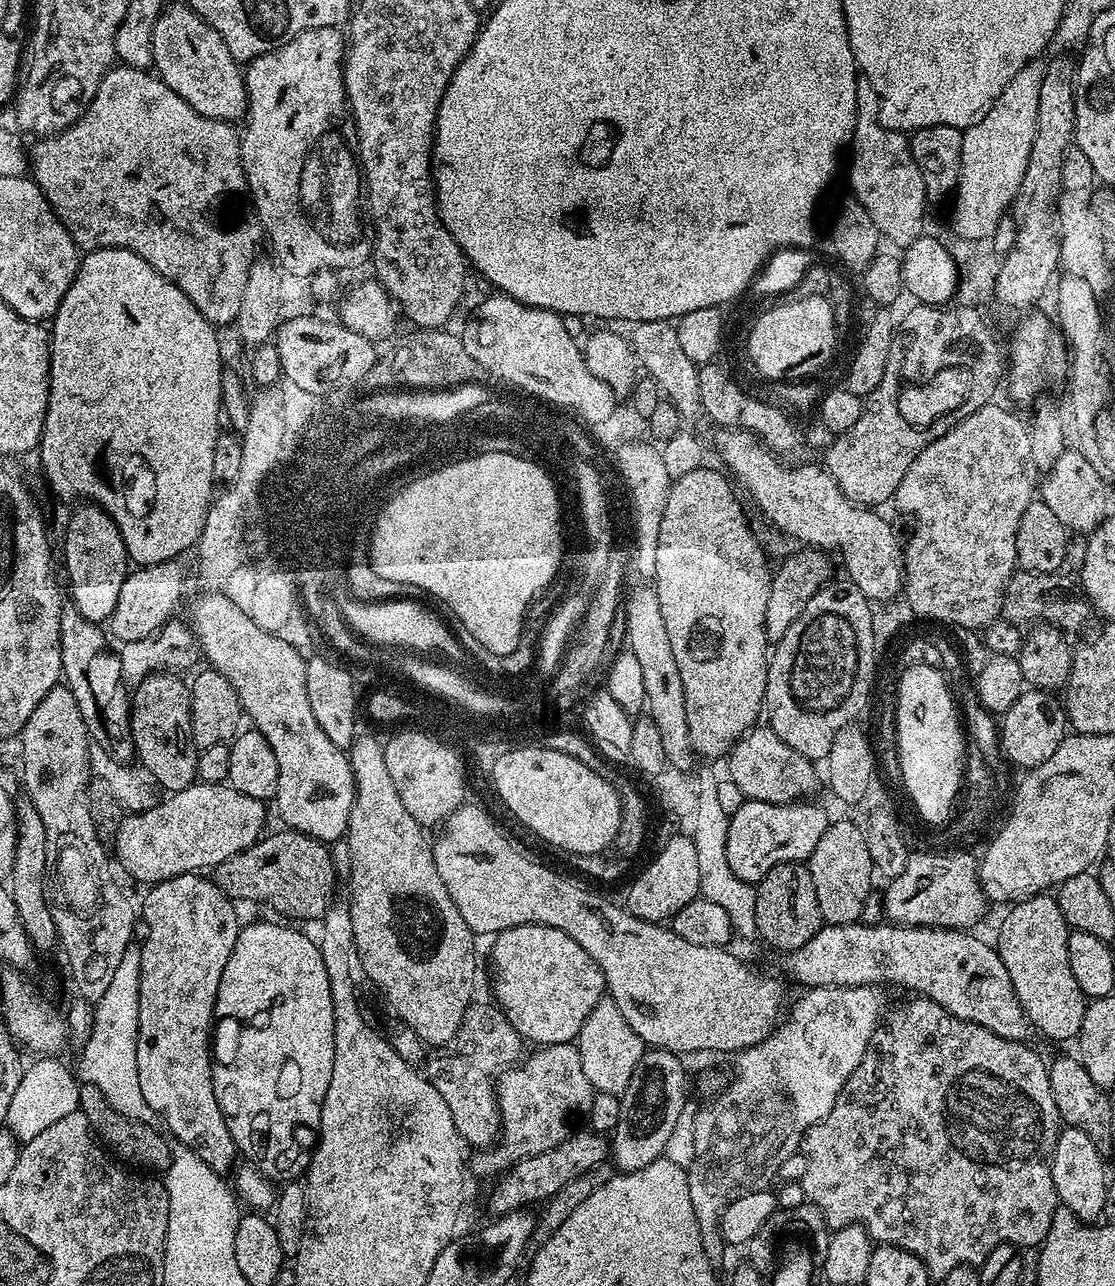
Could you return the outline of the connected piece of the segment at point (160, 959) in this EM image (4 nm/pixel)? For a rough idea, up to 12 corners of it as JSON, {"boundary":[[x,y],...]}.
{"boundary":[[204,874],[151,885],[138,1086],[210,1170],[238,1149],[210,1041],[237,905]]}

